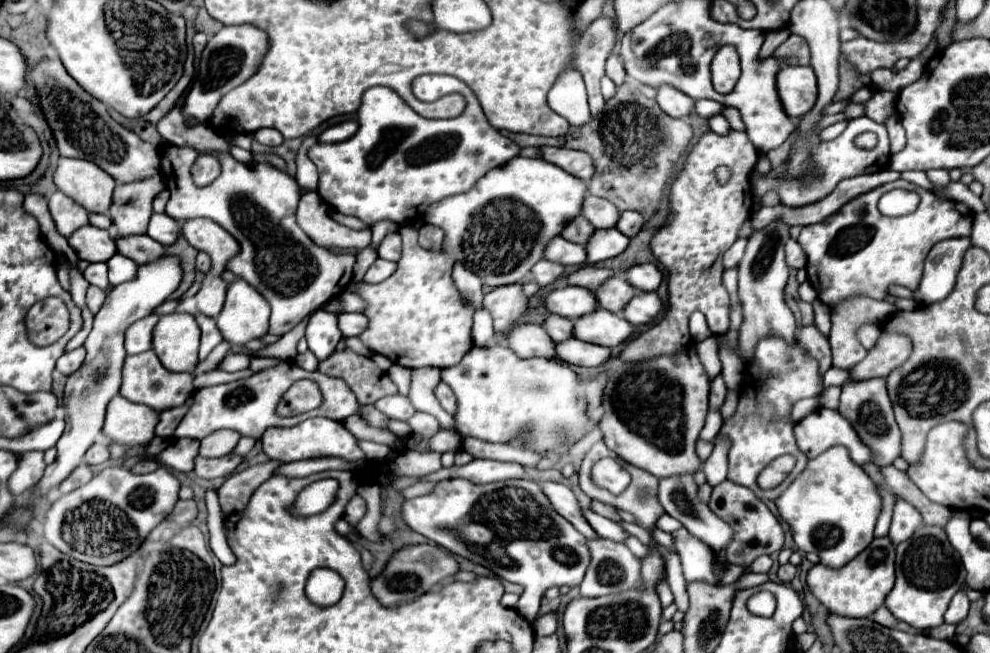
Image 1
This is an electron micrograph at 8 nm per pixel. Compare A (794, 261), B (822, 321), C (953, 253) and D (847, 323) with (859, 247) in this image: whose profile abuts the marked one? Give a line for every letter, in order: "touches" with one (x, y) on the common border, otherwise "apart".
A: touches (803, 252)
B: touches (824, 304)
C: touches (930, 250)
D: touches (858, 296)

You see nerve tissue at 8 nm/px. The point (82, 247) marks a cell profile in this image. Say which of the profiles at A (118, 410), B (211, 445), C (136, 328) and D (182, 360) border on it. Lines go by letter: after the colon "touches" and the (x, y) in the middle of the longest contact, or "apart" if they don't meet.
A: apart
B: apart
C: apart
D: apart

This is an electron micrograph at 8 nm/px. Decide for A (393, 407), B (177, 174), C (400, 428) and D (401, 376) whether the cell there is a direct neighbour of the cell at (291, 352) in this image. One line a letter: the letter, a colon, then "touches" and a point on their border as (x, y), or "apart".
A: apart
B: touches (299, 322)
C: apart
D: apart

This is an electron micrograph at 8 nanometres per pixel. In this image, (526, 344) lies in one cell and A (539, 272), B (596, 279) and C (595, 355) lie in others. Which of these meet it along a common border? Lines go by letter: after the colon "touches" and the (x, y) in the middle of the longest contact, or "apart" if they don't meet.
A: apart
B: apart
C: touches (555, 350)

